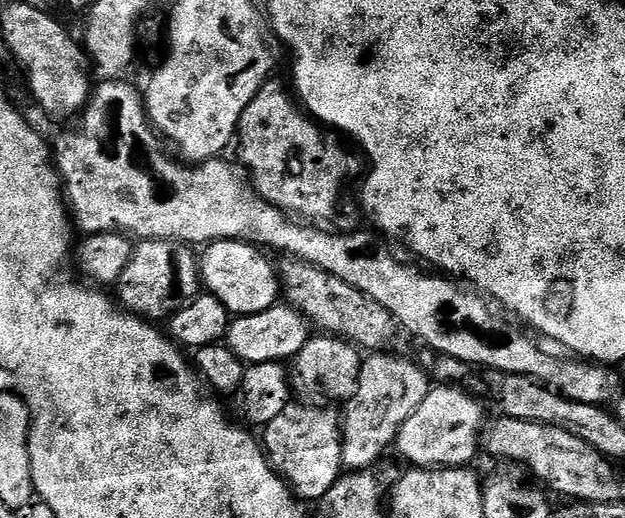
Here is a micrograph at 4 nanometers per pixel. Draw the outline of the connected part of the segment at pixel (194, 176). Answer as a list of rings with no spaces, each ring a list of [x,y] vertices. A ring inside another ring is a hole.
[[[129,80],[98,81],[96,85],[92,87],[89,95],[89,103],[87,103],[85,109],[81,111],[79,117],[76,119],[75,125],[77,125],[77,127],[75,127],[74,130],[63,131],[62,134],[58,136],[57,143],[55,141],[52,143],[51,154],[55,159],[57,173],[61,175],[63,198],[67,203],[67,209],[71,215],[72,221],[75,223],[76,229],[80,231],[80,233],[82,230],[82,235],[119,233],[132,236],[137,240],[144,240],[146,238],[169,238],[173,242],[180,242],[182,244],[194,244],[193,242],[201,242],[200,244],[208,244],[210,242],[247,242],[258,248],[270,246],[273,250],[282,250],[285,256],[288,256],[290,259],[310,262],[311,265],[319,267],[320,270],[325,270],[331,276],[339,276],[339,280],[351,284],[351,288],[359,288],[359,292],[371,296],[371,300],[375,300],[375,304],[383,304],[383,308],[387,308],[387,312],[391,312],[391,316],[397,321],[398,327],[400,327],[402,331],[407,330],[421,341],[426,342],[426,344],[433,349],[432,353],[434,355],[446,354],[455,360],[465,362],[471,368],[485,366],[484,369],[486,371],[498,370],[504,374],[526,374],[529,378],[536,378],[538,382],[544,382],[545,385],[549,386],[551,389],[559,391],[563,397],[571,399],[572,402],[582,402],[583,404],[596,406],[606,401],[604,398],[609,394],[609,378],[605,375],[606,367],[604,365],[594,364],[576,356],[564,356],[565,358],[560,358],[559,355],[552,354],[549,350],[544,350],[544,348],[540,346],[542,343],[538,341],[532,333],[526,332],[520,325],[510,321],[508,317],[505,317],[506,319],[500,318],[500,316],[493,311],[493,309],[495,309],[494,303],[490,301],[488,297],[466,288],[460,281],[454,280],[444,273],[429,272],[433,274],[424,274],[423,271],[416,270],[415,267],[408,266],[405,262],[400,262],[383,243],[377,242],[378,235],[374,233],[372,229],[369,229],[370,231],[357,230],[354,234],[328,234],[325,230],[316,230],[316,228],[313,227],[316,225],[306,224],[301,220],[294,220],[286,211],[282,210],[280,206],[273,206],[270,202],[265,202],[264,199],[257,194],[257,191],[250,185],[251,181],[248,173],[246,173],[236,161],[233,161],[234,163],[224,162],[226,159],[218,156],[212,158],[210,162],[186,164],[176,157],[173,157],[174,159],[168,158],[168,156],[165,155],[164,148],[161,147],[161,145],[163,145],[162,139],[150,123],[149,112],[145,108],[145,99],[142,91],[140,89],[136,90],[136,88],[129,83]]]

